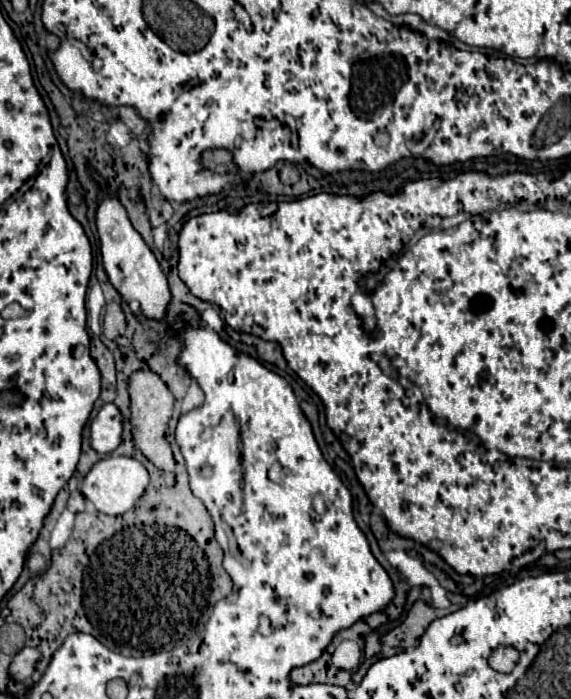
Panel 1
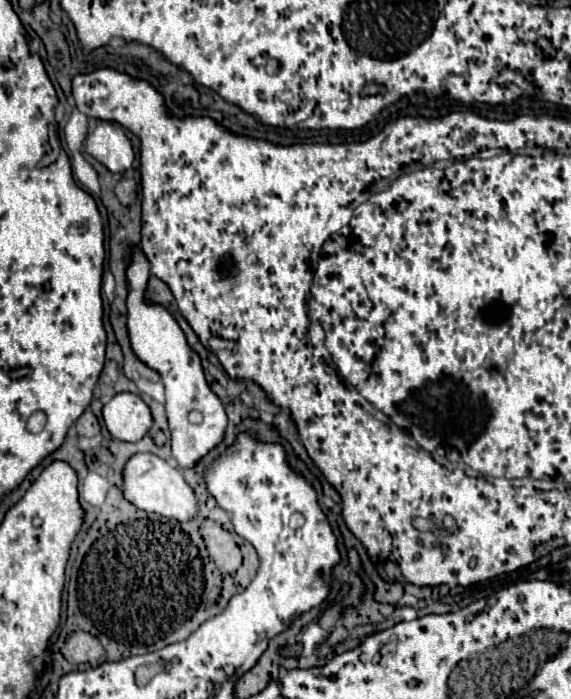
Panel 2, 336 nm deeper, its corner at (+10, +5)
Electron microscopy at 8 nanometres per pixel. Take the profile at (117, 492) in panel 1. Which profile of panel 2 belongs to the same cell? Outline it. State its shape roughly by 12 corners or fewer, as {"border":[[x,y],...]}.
{"border":[[137,453],[123,471],[133,505],[177,521],[197,497],[175,465]]}

